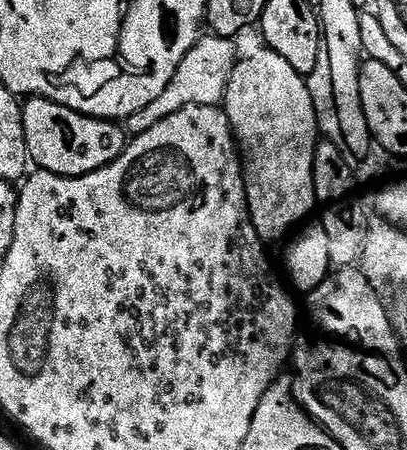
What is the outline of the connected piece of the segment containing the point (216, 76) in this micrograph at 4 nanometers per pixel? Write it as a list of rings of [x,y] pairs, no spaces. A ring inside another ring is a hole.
[[[203,34],[180,61],[168,89],[164,89],[164,93],[160,93],[160,97],[156,97],[156,101],[152,101],[152,105],[144,105],[144,109],[132,113],[124,120],[124,130],[127,136],[133,137],[152,129],[152,125],[164,121],[164,117],[168,117],[188,105],[219,106],[225,100],[226,86],[236,62],[234,42],[233,38],[224,35]]]

